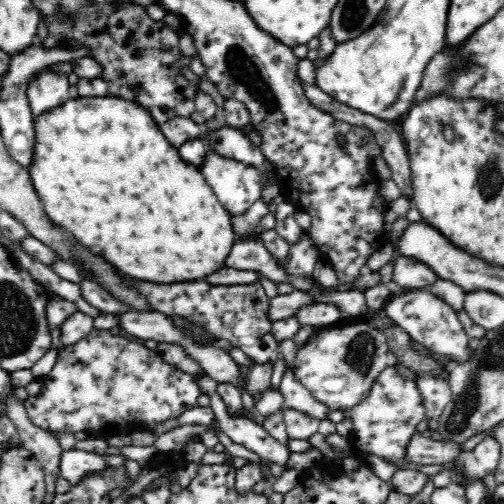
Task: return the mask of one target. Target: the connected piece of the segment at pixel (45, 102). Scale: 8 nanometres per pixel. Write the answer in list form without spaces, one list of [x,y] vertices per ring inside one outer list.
[[[44,69],[29,81],[27,88],[28,102],[32,114],[36,117],[60,107],[70,98],[68,75]]]

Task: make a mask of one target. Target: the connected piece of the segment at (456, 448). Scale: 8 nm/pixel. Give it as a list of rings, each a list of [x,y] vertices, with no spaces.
[[[416,432],[408,444],[406,457],[420,466],[443,465],[460,456],[461,445],[454,441],[436,441],[428,433]]]

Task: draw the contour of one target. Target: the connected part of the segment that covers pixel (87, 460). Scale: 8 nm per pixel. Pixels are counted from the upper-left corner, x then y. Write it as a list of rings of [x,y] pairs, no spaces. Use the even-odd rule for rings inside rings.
[[[71,449],[62,452],[60,457],[60,477],[72,485],[78,484],[88,474],[104,473],[109,468],[102,455],[94,452]]]

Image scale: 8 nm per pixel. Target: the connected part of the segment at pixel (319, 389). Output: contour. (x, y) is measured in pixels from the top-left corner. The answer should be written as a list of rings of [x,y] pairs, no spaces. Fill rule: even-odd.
[[[345,321],[321,330],[303,347],[297,350],[292,370],[316,400],[324,403],[330,411],[346,413],[362,402],[372,388],[372,382],[380,372],[391,364],[388,341],[383,332],[365,321],[353,324]]]

